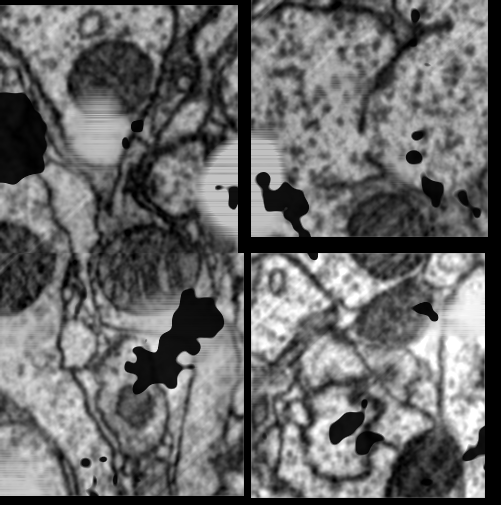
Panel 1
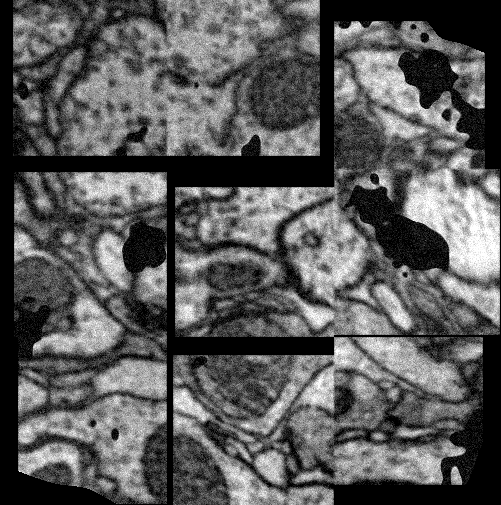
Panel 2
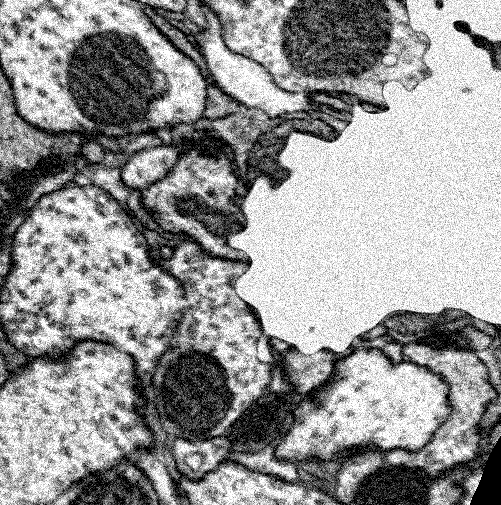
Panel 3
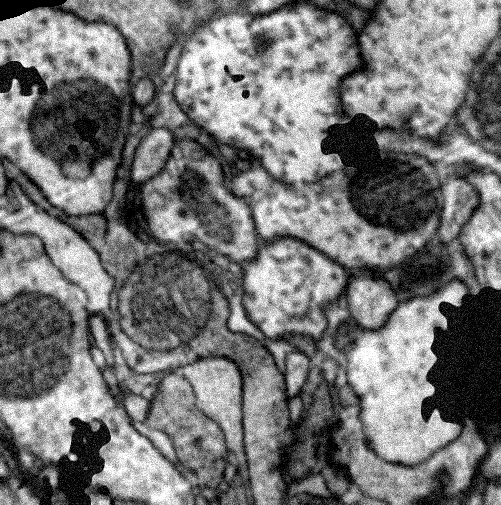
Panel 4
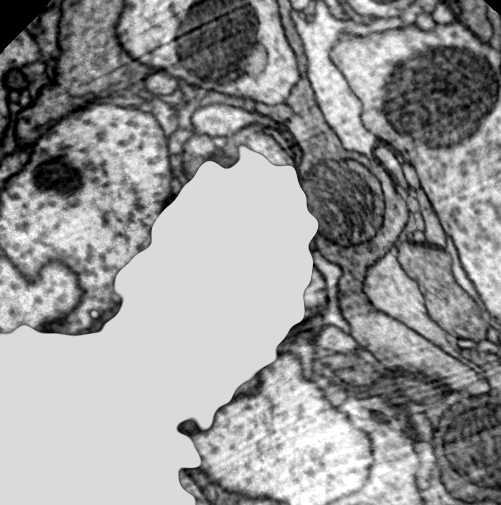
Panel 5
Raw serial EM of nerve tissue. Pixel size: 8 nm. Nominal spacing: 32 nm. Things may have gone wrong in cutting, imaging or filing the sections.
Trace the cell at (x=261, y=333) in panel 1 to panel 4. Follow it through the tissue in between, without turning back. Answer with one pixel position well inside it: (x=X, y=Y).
(x=288, y=288)

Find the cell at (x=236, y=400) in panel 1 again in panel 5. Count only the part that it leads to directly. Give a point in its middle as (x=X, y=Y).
(x=332, y=338)

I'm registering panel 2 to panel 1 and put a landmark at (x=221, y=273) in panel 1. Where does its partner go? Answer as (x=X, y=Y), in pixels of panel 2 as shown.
(x=288, y=299)

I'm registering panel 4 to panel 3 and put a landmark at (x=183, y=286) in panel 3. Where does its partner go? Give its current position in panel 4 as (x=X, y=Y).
(x=280, y=182)

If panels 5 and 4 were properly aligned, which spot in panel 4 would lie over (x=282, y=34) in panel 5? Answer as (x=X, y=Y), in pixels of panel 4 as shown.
(x=37, y=185)

